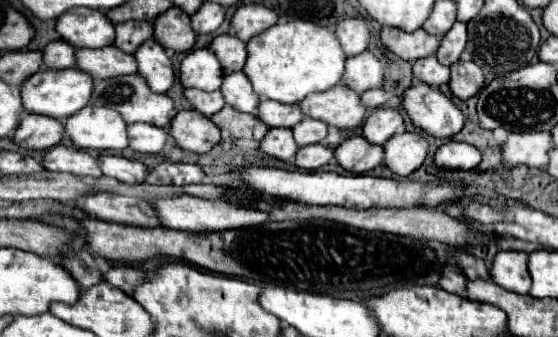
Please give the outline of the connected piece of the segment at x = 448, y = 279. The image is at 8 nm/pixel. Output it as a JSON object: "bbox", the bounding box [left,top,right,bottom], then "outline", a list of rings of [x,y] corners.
{"bbox":[440,264,468,296],"outline":[[[454,264],[446,266],[444,272],[442,272],[442,278],[440,278],[440,286],[444,290],[454,292],[454,294],[460,294],[460,296],[466,296],[466,290],[464,290],[466,288],[466,282],[468,282],[468,278]]]}

